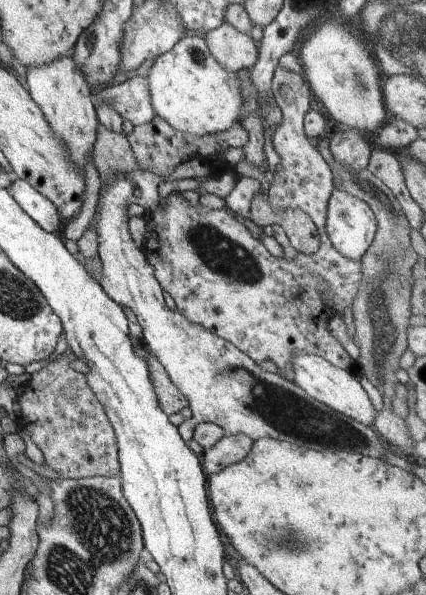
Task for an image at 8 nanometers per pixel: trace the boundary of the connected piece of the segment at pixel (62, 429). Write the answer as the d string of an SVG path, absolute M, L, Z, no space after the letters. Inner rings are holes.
M69 353L32 375L28 385L17 391L21 415L16 419L17 434L25 428L35 445L42 451L45 461L62 477L78 480L95 476L119 475L120 465L117 442L112 425L87 385L87 377L69 368ZM64 385L76 387L75 399L68 400L58 391Z

